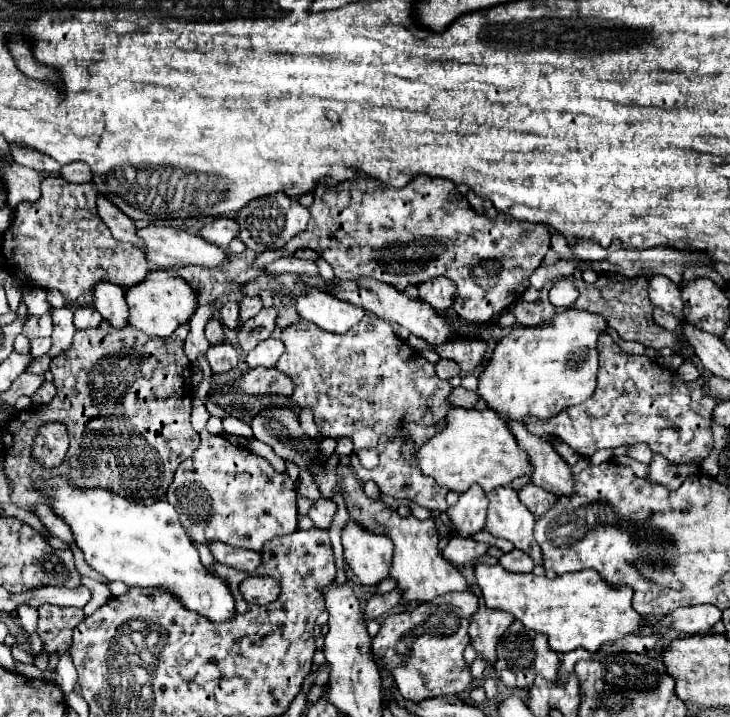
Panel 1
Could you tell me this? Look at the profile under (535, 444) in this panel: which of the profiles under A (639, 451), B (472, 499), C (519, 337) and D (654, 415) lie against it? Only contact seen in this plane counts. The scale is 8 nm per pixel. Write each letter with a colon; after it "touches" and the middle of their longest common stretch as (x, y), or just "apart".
A: apart
B: apart
C: touches (514, 419)
D: touches (533, 433)

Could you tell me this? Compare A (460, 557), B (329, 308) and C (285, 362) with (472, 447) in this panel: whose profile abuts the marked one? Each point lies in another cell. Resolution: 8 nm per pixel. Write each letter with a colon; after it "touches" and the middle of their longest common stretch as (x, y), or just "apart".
A: apart
B: apart
C: touches (429, 476)

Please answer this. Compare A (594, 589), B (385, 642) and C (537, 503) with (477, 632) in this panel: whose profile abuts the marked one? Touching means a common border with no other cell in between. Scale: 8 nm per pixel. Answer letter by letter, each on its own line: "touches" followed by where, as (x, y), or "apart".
A: touches (501, 610)
B: touches (469, 625)
C: apart

